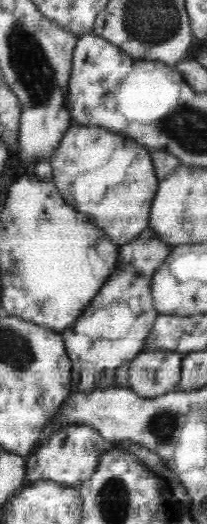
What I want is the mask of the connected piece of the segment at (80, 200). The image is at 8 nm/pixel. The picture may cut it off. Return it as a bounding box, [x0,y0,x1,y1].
[48,126,161,247]

